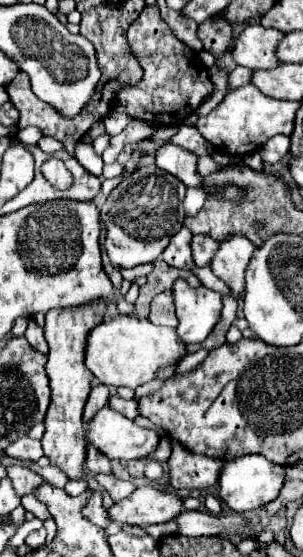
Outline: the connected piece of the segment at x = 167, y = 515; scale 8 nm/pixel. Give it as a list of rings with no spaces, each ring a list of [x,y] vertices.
[[[155,486],[137,488],[131,496],[109,508],[109,518],[121,524],[163,524],[183,512],[183,498]]]

